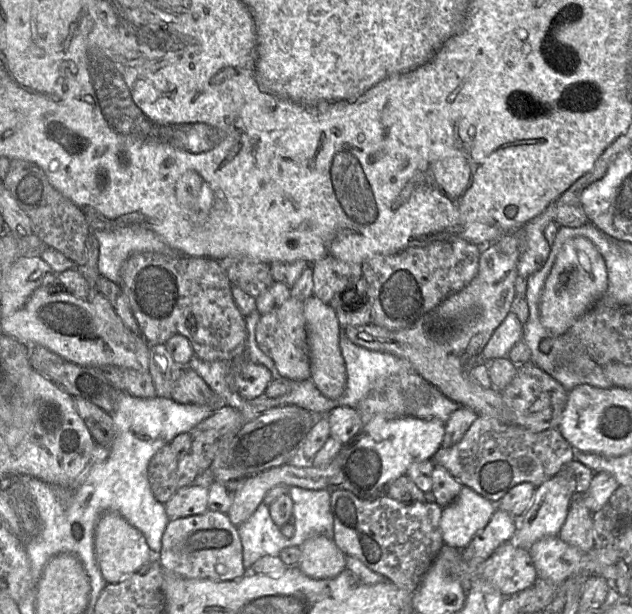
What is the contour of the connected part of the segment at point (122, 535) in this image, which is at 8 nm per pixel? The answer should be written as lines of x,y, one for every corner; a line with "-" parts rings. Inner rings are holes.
106,511
99,517
94,531
94,548
99,569
107,583
118,583
158,560
158,555
148,547
143,534
114,511

